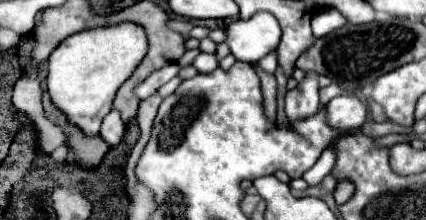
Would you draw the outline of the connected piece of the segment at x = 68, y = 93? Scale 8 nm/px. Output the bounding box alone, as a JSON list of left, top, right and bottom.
[47,23,147,135]

